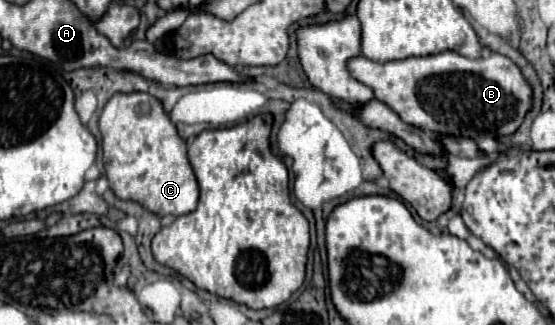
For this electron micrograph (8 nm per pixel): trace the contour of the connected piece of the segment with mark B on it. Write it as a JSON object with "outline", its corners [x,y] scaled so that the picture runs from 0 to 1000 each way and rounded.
{"outline":[[[789,160],[757,178],[728,178],[706,191],[674,191],[656,172],[638,172],[623,191],[627,222],[663,271],[670,271],[674,302],[706,332],[728,375],[771,406],[771,412],[825,412],[825,418],[908,418],[926,412],[944,369],[944,351],[959,326],[959,277],[944,246],[937,209],[905,166],[886,166],[876,178],[840,178],[822,160]]]}

